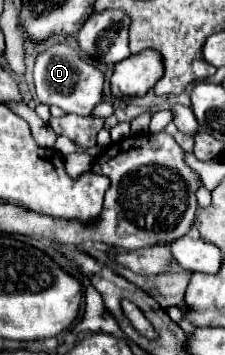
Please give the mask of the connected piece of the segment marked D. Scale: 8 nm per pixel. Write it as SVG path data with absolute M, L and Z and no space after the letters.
M52 44L44 52L36 56L34 66L34 84L36 84L36 98L42 104L58 106L68 114L78 116L90 116L92 110L102 100L102 88L104 88L104 74L96 66L82 60L80 52L76 48L70 48L68 44Z

